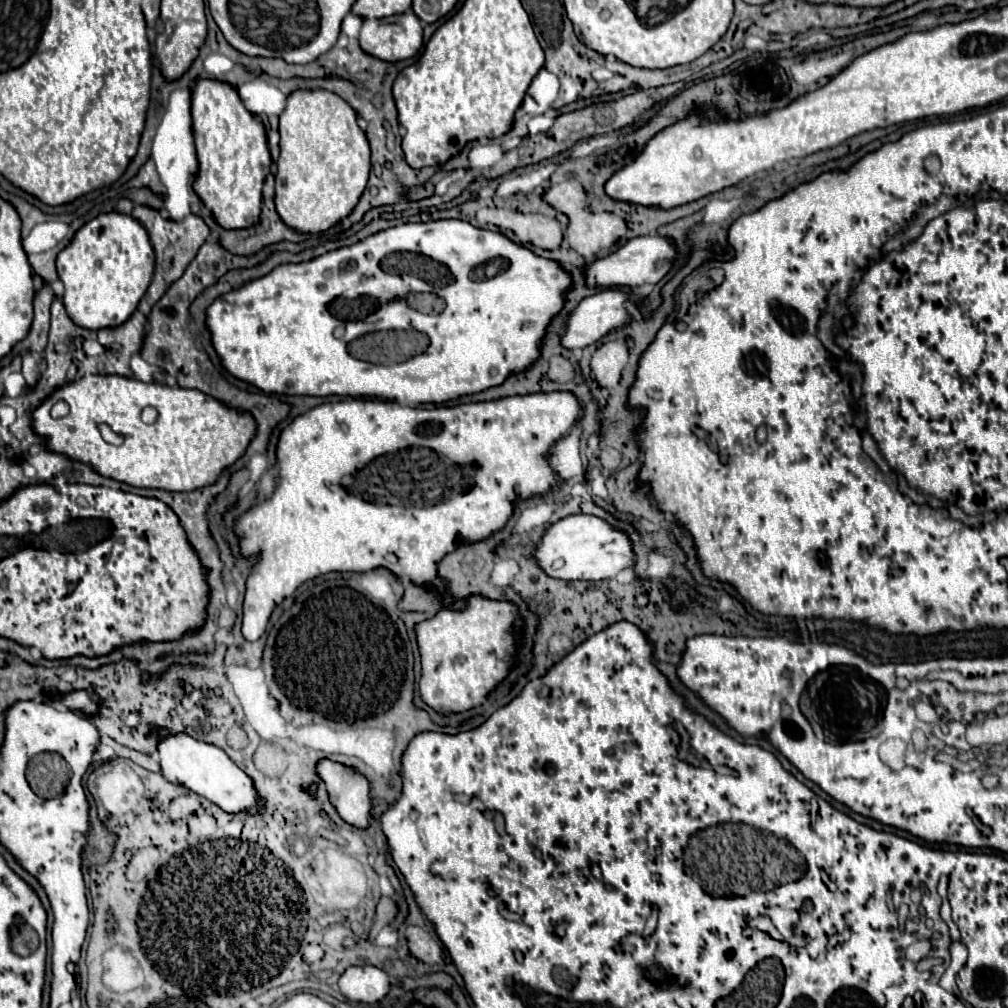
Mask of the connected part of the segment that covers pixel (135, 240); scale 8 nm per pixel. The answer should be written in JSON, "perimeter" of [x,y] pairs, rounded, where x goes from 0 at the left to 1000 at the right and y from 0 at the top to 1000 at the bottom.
{"perimeter":[[[109,209],[83,221],[58,251],[58,275],[63,281],[63,303],[75,322],[85,326],[115,324],[135,307],[153,271],[153,247],[143,223],[131,213]]]}

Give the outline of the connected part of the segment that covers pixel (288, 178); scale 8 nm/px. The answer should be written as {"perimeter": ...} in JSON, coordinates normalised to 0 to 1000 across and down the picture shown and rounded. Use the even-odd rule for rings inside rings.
{"perimeter":[[[294,88],[278,112],[278,156],[274,160],[274,207],[280,219],[300,231],[315,231],[341,217],[355,201],[367,172],[367,144],[353,122],[353,110],[337,94],[323,88]]]}

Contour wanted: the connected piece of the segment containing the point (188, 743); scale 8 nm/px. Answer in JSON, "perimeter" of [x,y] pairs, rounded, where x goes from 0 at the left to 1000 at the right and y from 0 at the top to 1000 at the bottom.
{"perimeter":[[[155,721],[155,729],[157,729],[155,741],[159,751],[159,765],[167,775],[190,783],[192,787],[212,795],[226,807],[234,807],[242,803],[246,807],[256,805],[258,799],[250,773],[240,763],[236,763],[218,741],[208,739],[204,735],[196,735],[187,727],[171,727],[165,721]]]}

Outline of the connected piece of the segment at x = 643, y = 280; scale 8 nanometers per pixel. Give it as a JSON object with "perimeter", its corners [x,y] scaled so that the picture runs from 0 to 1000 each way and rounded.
{"perimeter":[[[637,233],[625,237],[621,243],[617,243],[613,249],[587,259],[579,265],[579,275],[581,275],[581,285],[599,285],[599,287],[609,287],[609,285],[637,285],[637,283],[649,283],[653,281],[667,263],[667,257],[671,255],[669,243],[665,237],[659,237],[655,233]]]}

